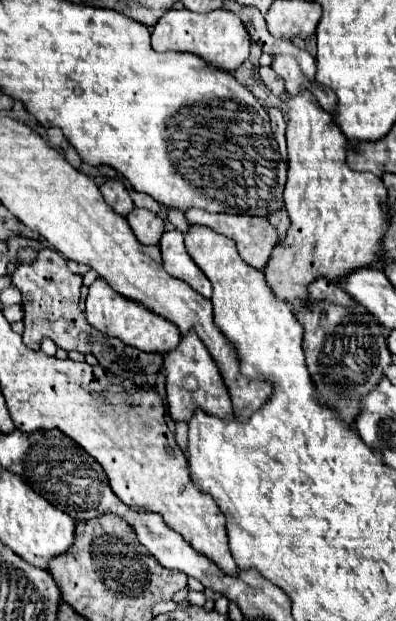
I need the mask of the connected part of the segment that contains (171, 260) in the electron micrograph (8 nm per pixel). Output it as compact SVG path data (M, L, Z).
M173 229L161 237L161 253L163 253L163 265L169 271L169 275L185 281L189 287L193 287L203 297L211 297L211 283L205 277L205 273L193 263L189 253L183 245L183 233Z

